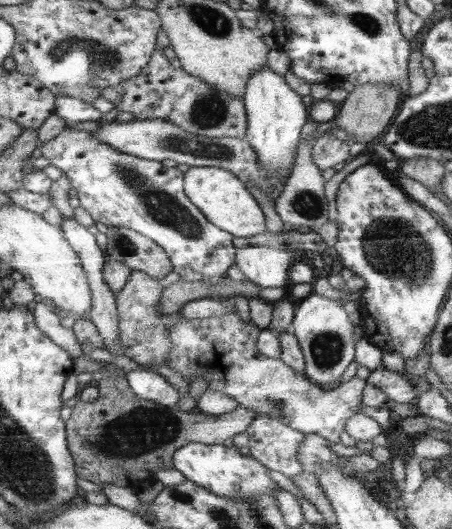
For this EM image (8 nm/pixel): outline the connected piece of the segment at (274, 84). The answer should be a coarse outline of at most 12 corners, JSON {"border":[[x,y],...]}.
{"border":[[267,65],[251,76],[245,140],[279,180],[310,106]]}

